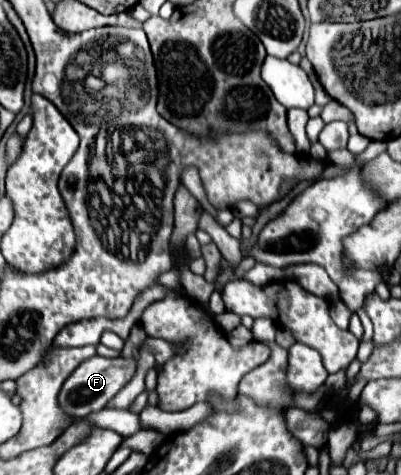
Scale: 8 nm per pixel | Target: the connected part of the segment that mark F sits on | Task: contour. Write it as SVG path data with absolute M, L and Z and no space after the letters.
M91 357L83 361L63 383L59 391L59 407L65 411L69 417L85 417L93 411L101 411L115 395L117 391L127 385L135 373L135 359L105 359L105 357Z

